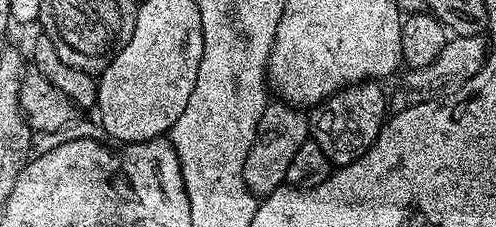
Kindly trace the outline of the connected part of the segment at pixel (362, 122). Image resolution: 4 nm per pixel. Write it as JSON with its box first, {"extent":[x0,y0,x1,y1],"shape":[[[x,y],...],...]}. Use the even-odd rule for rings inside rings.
{"extent":[308,81,387,168],"shape":[[[366,81],[352,83],[349,87],[335,92],[308,112],[309,132],[312,142],[327,153],[329,162],[338,168],[354,163],[367,148],[373,146],[375,137],[381,131],[387,118],[387,91],[380,82]]]}

